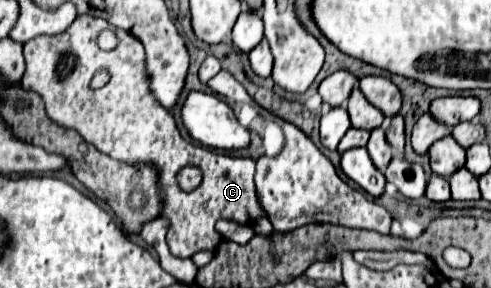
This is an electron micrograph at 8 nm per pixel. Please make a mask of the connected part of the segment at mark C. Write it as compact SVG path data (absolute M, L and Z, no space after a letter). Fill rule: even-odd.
M78 16L62 34L54 36L38 36L24 44L24 58L26 58L26 74L22 78L22 88L32 90L42 96L46 114L52 122L56 122L62 128L76 130L86 142L94 144L102 154L124 162L128 166L154 166L158 170L158 190L162 198L162 212L160 218L166 218L170 222L166 240L168 248L178 258L190 258L200 250L216 250L216 246L222 242L222 234L214 230L214 224L218 220L232 220L242 226L254 224L258 218L268 216L258 200L258 192L254 186L254 170L256 162L252 158L236 158L236 156L224 156L216 154L210 148L194 146L186 142L172 118L168 118L168 110L162 108L158 102L154 102L152 94L148 92L148 78L144 70L144 50L140 42L134 42L130 34L124 30L118 30L110 26L108 22L102 22L102 18L90 18L90 16ZM102 30L112 30L118 38L118 46L114 50L102 50L98 48L96 40ZM98 70L108 70L110 82L98 90L90 88L92 76ZM182 164L196 164L200 166L204 180L200 188L192 192L184 192L176 182L176 172L182 168Z

